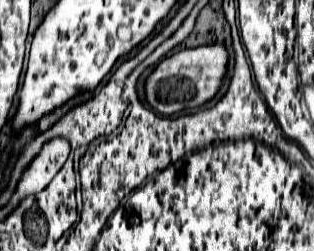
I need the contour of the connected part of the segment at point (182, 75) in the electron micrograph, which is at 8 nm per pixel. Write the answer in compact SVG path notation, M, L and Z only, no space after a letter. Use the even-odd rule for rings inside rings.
M218 43L178 51L170 57L162 59L160 65L156 69L152 69L152 73L146 77L146 83L144 83L146 103L162 115L192 111L216 95L216 91L222 83L222 77L226 73L226 63L228 63L228 53Z

